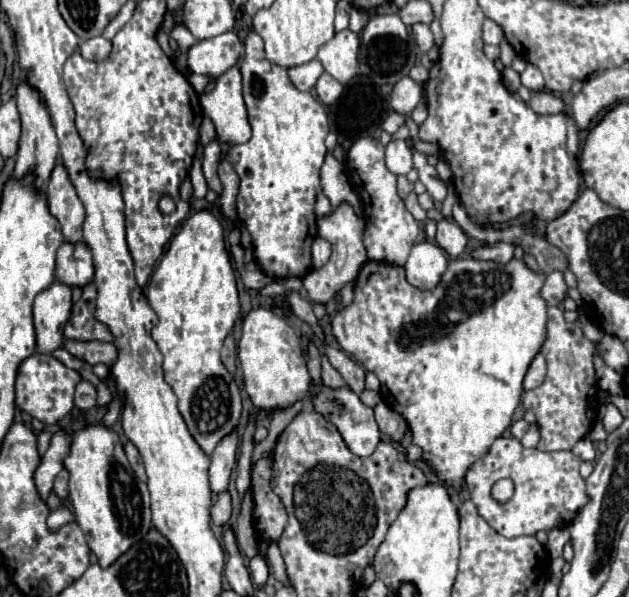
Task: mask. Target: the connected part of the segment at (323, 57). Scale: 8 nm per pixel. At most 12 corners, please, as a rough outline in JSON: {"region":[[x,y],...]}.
{"region":[[345,29],[319,49],[331,77],[357,75],[359,35]]}

